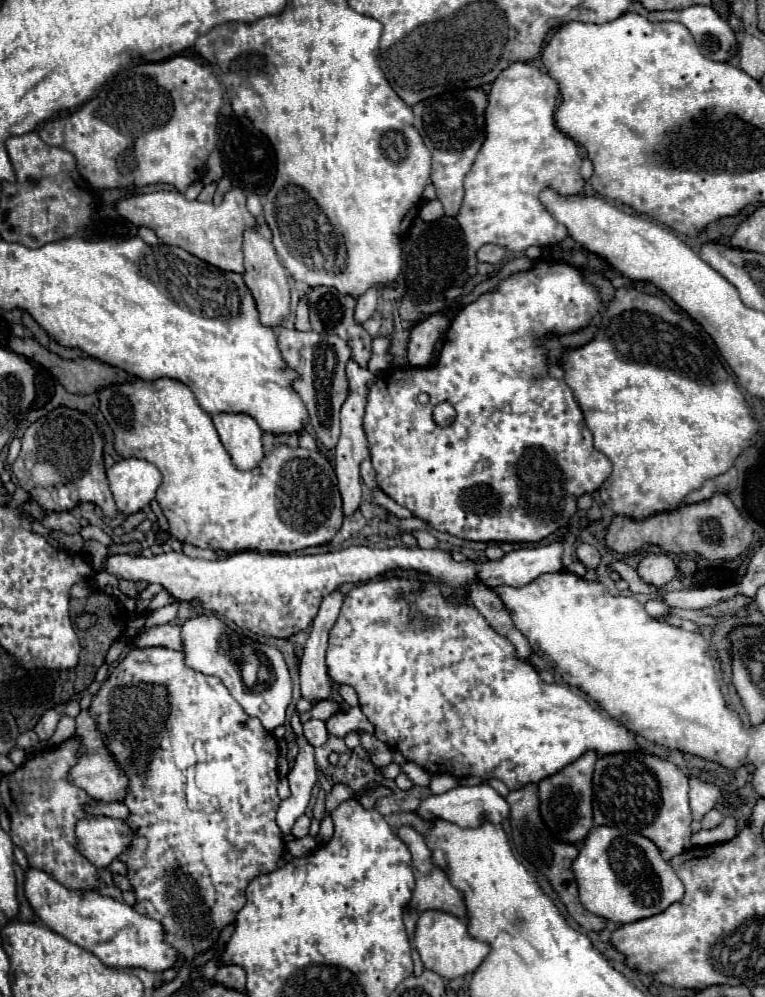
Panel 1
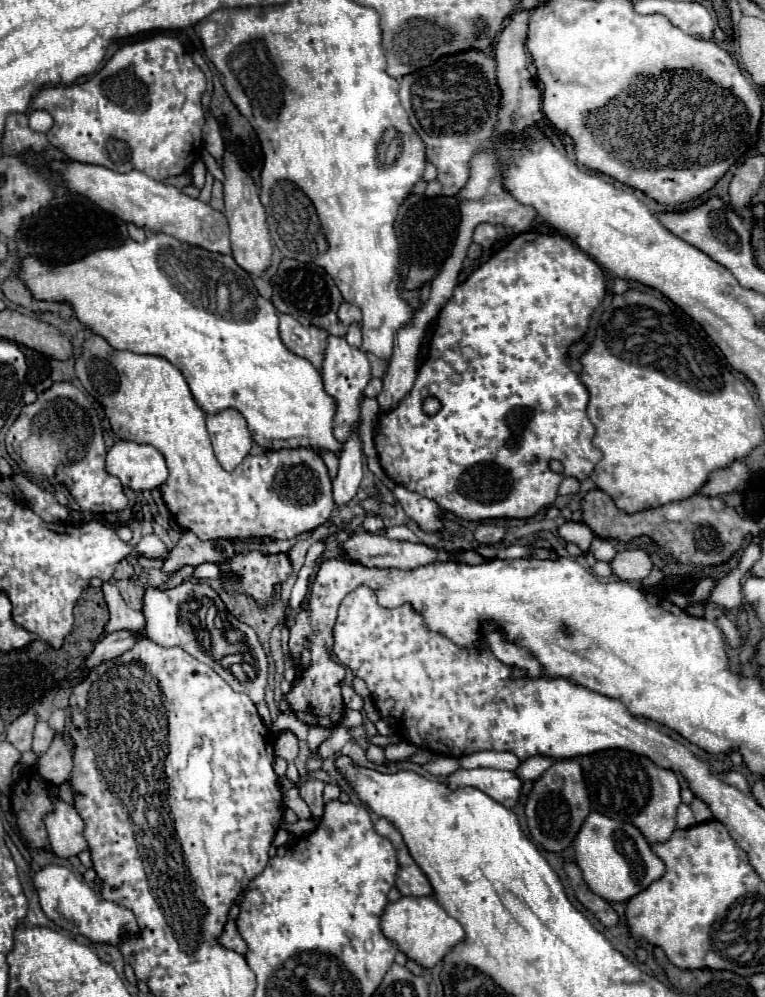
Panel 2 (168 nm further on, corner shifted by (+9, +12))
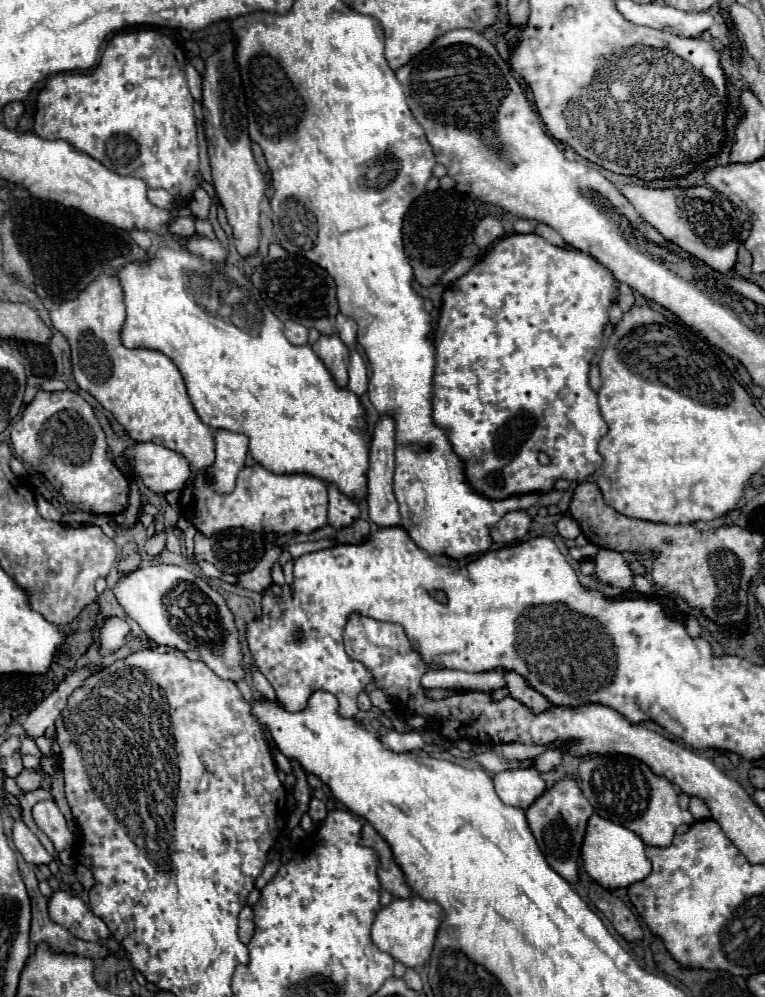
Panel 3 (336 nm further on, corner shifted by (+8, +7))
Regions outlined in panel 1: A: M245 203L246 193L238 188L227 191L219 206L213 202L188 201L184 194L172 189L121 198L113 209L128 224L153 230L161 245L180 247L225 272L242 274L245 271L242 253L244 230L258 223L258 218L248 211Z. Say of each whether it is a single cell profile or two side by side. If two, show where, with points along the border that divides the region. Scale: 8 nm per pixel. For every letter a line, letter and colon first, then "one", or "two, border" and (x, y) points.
A: one

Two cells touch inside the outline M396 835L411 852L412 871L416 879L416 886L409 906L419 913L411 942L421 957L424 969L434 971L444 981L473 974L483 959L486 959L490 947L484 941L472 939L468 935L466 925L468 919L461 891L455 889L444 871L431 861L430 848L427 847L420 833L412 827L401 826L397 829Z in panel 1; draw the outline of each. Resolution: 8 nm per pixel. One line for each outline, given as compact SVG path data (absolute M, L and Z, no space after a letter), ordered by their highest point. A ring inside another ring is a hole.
M409 826L399 827L396 835L407 845L412 857L412 871L416 879L416 886L413 890L409 906L413 907L419 914L427 910L444 911L444 913L451 913L451 915L461 918L462 921L468 922L461 891L455 889L444 871L435 866L433 861L431 861L430 848L425 844L422 835Z
M427 910L419 914L411 942L421 957L424 969L434 971L444 981L473 974L483 959L486 959L490 950L487 943L472 939L468 935L465 921L451 915L451 913L437 910Z

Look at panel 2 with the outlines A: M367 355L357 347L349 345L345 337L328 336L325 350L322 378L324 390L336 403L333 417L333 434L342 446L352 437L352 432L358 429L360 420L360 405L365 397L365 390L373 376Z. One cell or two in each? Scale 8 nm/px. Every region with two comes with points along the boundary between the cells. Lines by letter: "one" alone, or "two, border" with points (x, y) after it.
A: one

